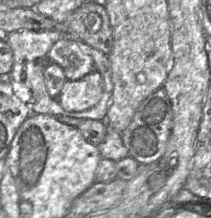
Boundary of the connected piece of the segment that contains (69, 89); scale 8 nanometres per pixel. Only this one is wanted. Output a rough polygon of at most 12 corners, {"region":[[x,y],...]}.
{"region":[[98,70],[65,82],[57,101],[67,112],[91,109],[100,101]]}

